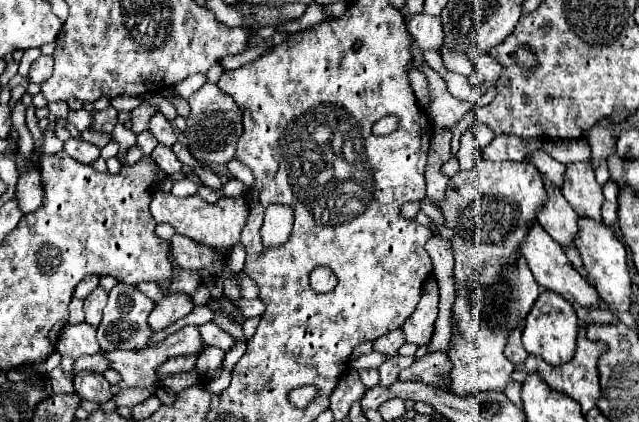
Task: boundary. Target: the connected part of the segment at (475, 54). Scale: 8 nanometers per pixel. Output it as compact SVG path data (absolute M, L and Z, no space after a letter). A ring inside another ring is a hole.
M472 48L468 56L470 56L472 62L474 62L474 70L480 72L482 78L484 78L488 84L494 84L496 78L500 76L500 70L502 70L502 68L500 68L488 54L480 52L478 48Z

